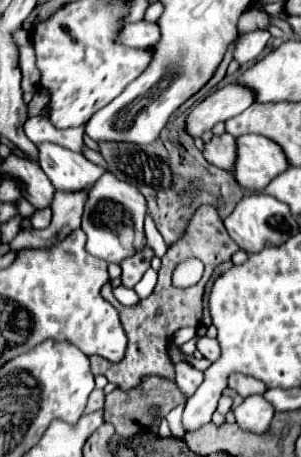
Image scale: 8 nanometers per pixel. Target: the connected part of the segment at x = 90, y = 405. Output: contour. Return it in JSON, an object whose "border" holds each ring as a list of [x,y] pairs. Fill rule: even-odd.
{"border":[[[93,390],[91,396],[89,396],[89,402],[87,402],[85,414],[91,414],[91,412],[101,410],[101,408],[103,408],[103,402],[105,402],[105,392],[103,392],[103,390]]]}

